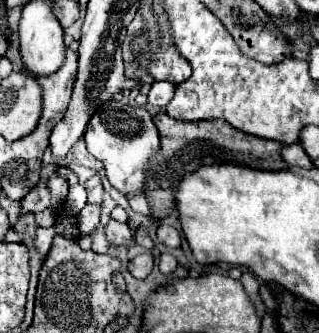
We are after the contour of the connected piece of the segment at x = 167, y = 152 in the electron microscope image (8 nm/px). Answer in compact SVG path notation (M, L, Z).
M157 113L153 115L153 123L159 131L159 151L155 157L149 161L147 167L147 177L145 177L145 199L149 201L151 207L151 219L159 221L163 215L169 211L175 211L175 187L179 181L187 175L197 171L201 165L213 165L213 163L241 163L253 169L263 169L263 171L279 171L287 169L289 165L283 161L279 155L281 143L277 141L265 141L261 137L247 135L243 131L237 131L231 127L227 121L221 119L211 119L211 121L179 121L169 117L167 113Z

